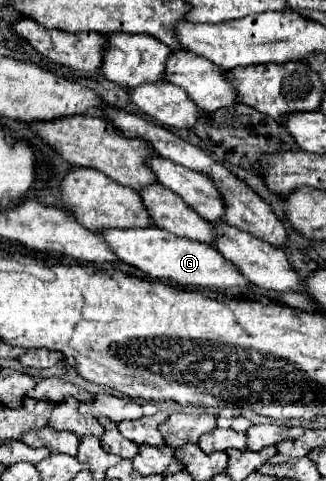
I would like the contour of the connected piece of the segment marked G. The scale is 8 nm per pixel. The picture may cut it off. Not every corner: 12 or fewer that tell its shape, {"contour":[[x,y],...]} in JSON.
{"contour":[[109,229],[123,263],[153,279],[245,287],[211,245],[165,229]]}

